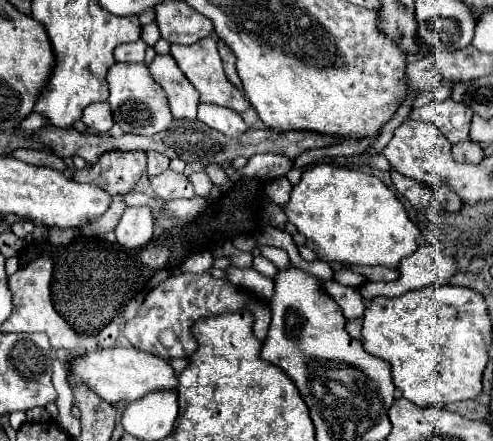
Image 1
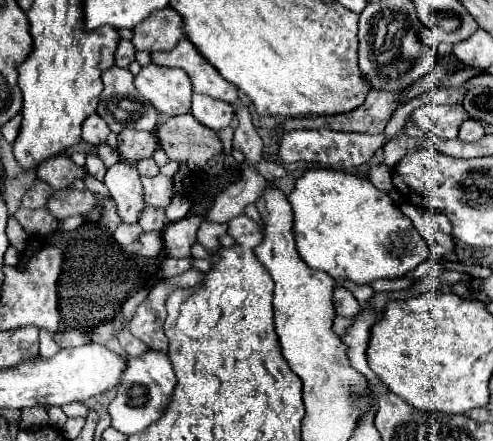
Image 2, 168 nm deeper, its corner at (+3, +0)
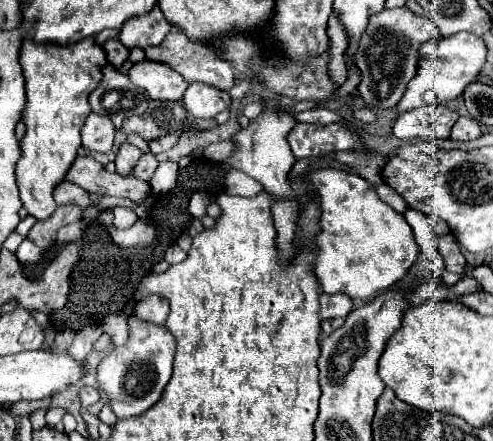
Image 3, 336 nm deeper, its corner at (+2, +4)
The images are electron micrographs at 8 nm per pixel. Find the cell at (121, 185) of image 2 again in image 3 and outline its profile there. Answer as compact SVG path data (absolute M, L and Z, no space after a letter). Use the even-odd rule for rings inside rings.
M123 143L117 151L117 159L115 159L115 165L117 165L117 173L119 175L129 175L131 167L135 167L135 163L139 161L141 157L141 149L135 147L135 145L129 145L129 143Z

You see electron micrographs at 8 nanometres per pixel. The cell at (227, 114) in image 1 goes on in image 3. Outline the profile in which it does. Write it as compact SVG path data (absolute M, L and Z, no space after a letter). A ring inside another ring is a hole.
M191 83L183 95L187 111L197 119L213 119L231 105L227 91L219 91L205 83Z

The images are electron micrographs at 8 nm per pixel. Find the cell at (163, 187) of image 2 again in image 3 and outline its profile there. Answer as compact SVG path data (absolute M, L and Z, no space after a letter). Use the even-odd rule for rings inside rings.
M77 157L65 179L83 187L89 193L125 197L131 201L143 199L149 191L147 181L135 177L121 177L117 173L107 173L105 167L97 163L93 157Z

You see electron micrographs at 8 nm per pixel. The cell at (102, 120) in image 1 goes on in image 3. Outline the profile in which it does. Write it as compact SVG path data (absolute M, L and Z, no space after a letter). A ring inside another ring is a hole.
M91 113L81 129L83 135L83 147L89 151L97 153L107 153L113 147L113 137L115 137L115 127L105 115Z

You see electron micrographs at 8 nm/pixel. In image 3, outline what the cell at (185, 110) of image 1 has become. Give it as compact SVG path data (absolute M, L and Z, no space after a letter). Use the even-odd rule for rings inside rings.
M149 59L133 63L129 69L129 79L133 85L141 87L151 99L157 101L179 101L189 85L177 71L171 71L165 63L155 63Z

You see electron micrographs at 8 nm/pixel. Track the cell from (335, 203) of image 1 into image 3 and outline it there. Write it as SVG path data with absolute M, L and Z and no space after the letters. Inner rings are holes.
M321 169L309 175L309 183L313 185L313 193L321 199L321 233L317 235L317 261L315 273L319 277L321 289L325 293L345 293L353 299L373 299L377 293L393 287L401 281L411 265L417 261L419 247L415 243L413 231L403 215L391 211L377 195L375 189L359 175L345 173L339 169Z

